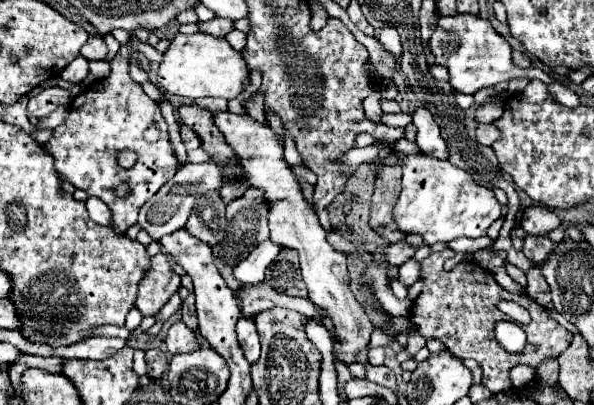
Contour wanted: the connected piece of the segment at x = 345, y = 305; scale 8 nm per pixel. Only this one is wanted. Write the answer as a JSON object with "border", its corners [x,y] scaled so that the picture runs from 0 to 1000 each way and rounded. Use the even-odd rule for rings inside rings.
{"border":[[[386,274],[365,279],[362,309],[375,323],[382,353],[392,363],[396,383],[409,398],[409,422],[412,422],[409,432],[416,437],[419,457],[443,467],[449,496],[456,501],[456,521],[453,521],[456,595],[503,620],[507,679],[510,679],[510,694],[517,699],[520,738],[530,753],[544,758],[551,768],[547,783],[561,793],[561,807],[571,837],[571,862],[567,862],[571,886],[581,891],[584,901],[601,891],[598,872],[618,857],[625,817],[628,817],[628,798],[621,793],[614,763],[608,758],[608,748],[598,738],[591,719],[588,684],[584,684],[584,635],[564,620],[551,600],[547,565],[540,560],[534,526],[513,496],[507,462],[490,427],[490,407],[483,407],[483,398],[476,393],[476,358],[466,348],[456,314],[443,314],[423,289],[392,284]]]}

